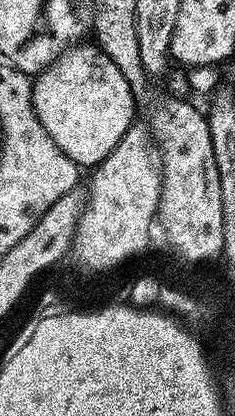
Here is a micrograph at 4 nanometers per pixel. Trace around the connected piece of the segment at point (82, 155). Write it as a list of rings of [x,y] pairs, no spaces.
[[[77,42],[67,48],[58,59],[35,77],[32,86],[32,105],[36,117],[42,122],[46,134],[54,138],[58,150],[69,156],[77,166],[95,166],[108,157],[110,150],[118,146],[122,134],[134,123],[137,101],[118,66],[104,55],[95,43]]]

